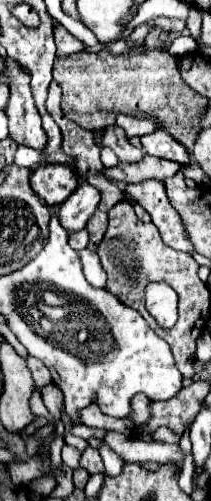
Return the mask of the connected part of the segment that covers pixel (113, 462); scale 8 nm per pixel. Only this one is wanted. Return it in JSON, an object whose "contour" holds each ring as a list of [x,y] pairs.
{"contour":[[[103,444],[103,446],[99,448],[99,454],[101,454],[103,462],[105,462],[105,474],[109,474],[109,476],[119,476],[119,472],[123,472],[125,462],[123,462],[107,444]]]}

